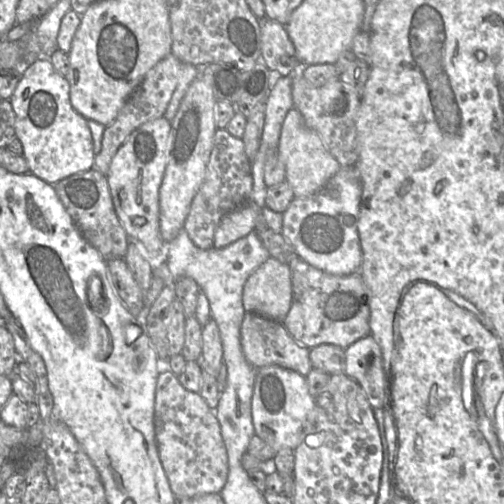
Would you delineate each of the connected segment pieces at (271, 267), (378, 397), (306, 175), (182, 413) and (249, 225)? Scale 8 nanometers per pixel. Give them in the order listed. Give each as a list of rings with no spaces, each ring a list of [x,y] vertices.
[[[270,256],[244,284],[242,292],[244,310],[282,323],[291,303],[290,267]]]
[[[371,334],[345,348],[344,373],[361,386],[373,409],[384,408],[386,376],[382,353]]]
[[[295,107],[288,111],[284,119],[278,153],[285,165],[286,180],[295,197],[308,197],[317,193],[342,167],[326,149],[318,132],[305,126],[302,114]]]
[[[163,365],[156,384],[154,430],[159,458],[175,496],[192,499],[198,495],[221,492],[228,477],[228,456],[215,412],[198,392],[185,389],[178,376]]]
[[[252,201],[224,215],[214,233],[214,247],[224,248],[254,231],[261,208]]]

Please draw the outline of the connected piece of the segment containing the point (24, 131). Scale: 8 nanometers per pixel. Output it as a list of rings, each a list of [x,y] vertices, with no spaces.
[[[39,58],[23,72],[10,98],[15,113],[15,134],[22,144],[22,155],[27,161],[29,173],[51,185],[94,168],[92,134],[87,120],[73,109],[69,92],[70,85],[65,76],[54,69],[48,58]]]

